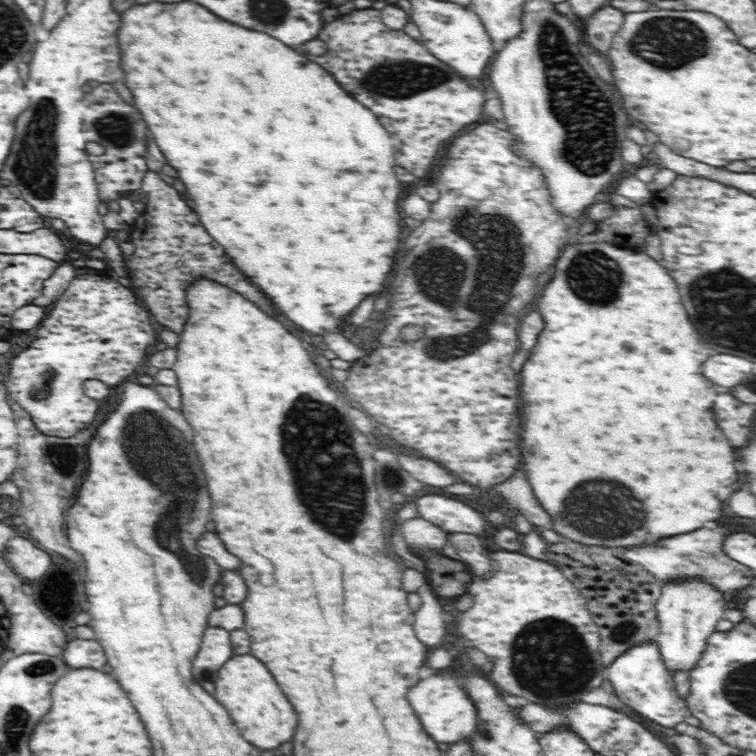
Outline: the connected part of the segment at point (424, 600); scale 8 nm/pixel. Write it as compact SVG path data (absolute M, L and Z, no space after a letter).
M428 584L419 588L417 593L421 598L421 605L415 614L414 632L424 647L432 651L446 634L445 611L440 605L438 596Z

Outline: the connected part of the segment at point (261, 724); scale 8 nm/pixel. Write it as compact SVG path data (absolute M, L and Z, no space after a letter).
M234 655L218 670L215 683L215 692L212 694L232 716L234 724L240 728L240 734L250 744L272 750L278 748L282 742L288 742L296 730L296 712L282 694L280 686L272 678L258 658L253 655Z

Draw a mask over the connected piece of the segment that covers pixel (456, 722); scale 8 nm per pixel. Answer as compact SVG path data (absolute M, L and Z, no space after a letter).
M425 674L420 682L408 692L408 700L420 718L424 732L432 736L436 742L444 744L456 744L460 740L471 738L479 732L478 711L474 703L468 698L465 690L460 687L458 678L452 674Z

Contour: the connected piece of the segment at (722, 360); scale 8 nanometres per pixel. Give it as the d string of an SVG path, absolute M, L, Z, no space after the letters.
M716 354L704 362L702 372L714 384L724 386L724 388L732 388L736 384L742 384L746 374L752 374L752 366L754 364L748 362L744 357L740 358L740 356L732 356L732 354Z

